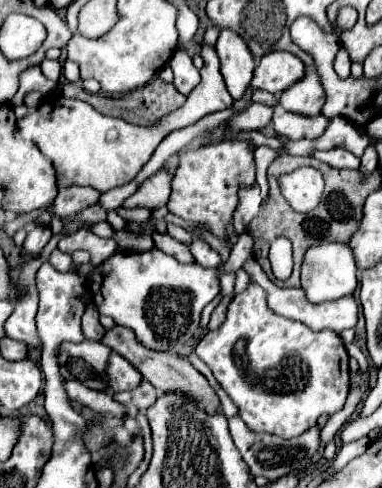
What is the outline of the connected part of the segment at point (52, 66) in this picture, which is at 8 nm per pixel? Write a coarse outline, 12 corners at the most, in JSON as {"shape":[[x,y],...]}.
{"shape":[[45,59],[41,71],[47,79],[59,81],[61,63]]}

